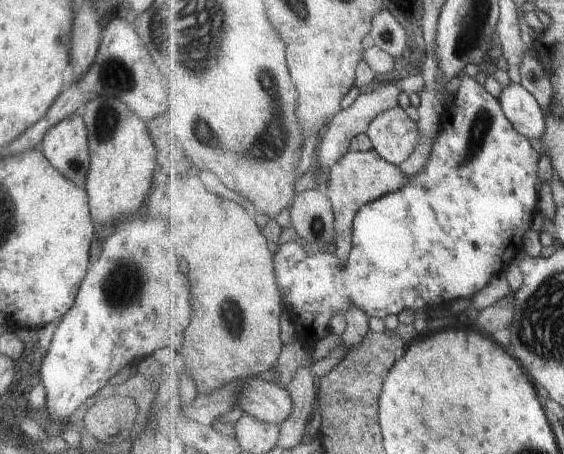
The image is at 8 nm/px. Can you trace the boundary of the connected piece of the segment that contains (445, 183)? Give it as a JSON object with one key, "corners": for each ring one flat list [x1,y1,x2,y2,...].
{"corners":[[465,73,461,75,461,86,456,97,446,107,447,110,442,123,443,129,434,141,432,154,429,156,425,168,419,174,413,174,409,177,409,184,405,188,387,194,385,197,359,208,357,216,353,218,353,249,347,262,341,262,334,253,327,254,323,249,315,254,307,255,305,248,298,244,298,240,283,244,275,253,276,282,279,284,281,294,286,299,284,302,285,310,287,310,290,320,296,328,296,338,301,340,310,350,318,340,323,340,327,334,331,333,328,328,329,320,331,320,331,314,337,310,346,314,347,308,361,308,369,317,384,320,391,315,399,316,407,308,419,312,419,310,431,310,431,308,447,304,447,302,451,304,459,298,471,300,489,285,495,274,501,274,506,268,509,268,511,262,523,252,523,238,525,238,525,232,533,224,533,216,535,216,535,210,539,204,539,192,537,192,539,146,513,127,513,124,505,117,505,112,498,98,493,98,485,90,484,85,481,86,475,78,471,78]]}

